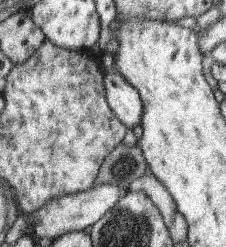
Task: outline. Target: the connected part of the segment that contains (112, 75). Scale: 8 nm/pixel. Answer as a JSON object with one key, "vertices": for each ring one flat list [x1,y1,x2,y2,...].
{"vertices":[[116,70,105,75,104,81,108,103,117,119,131,129,141,125,144,102,140,97,140,91,137,91,137,88]]}

